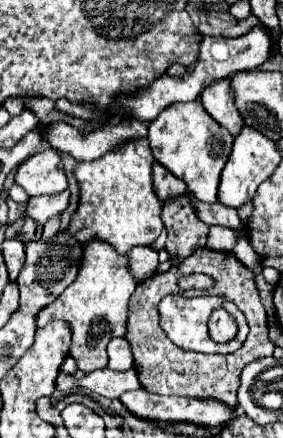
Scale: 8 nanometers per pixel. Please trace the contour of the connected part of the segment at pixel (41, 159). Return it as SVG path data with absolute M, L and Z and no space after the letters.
M42 150L30 156L18 168L16 182L28 192L28 196L58 194L68 188L68 178L58 150Z

